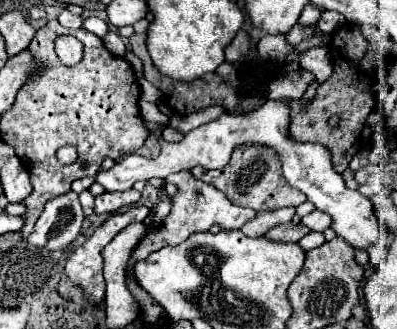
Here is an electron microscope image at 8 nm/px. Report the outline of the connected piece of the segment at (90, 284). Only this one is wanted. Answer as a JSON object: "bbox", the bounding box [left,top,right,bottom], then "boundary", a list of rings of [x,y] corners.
{"bbox":[66,205,150,303],"boundary":[[[144,205],[138,207],[130,207],[126,213],[118,213],[108,217],[94,233],[92,237],[82,243],[74,255],[68,259],[66,263],[66,273],[74,283],[80,283],[90,299],[94,303],[98,303],[104,297],[104,277],[102,277],[102,269],[104,269],[104,257],[102,257],[102,249],[116,237],[118,231],[122,231],[126,225],[130,223],[142,223],[148,217],[150,209]]]}

